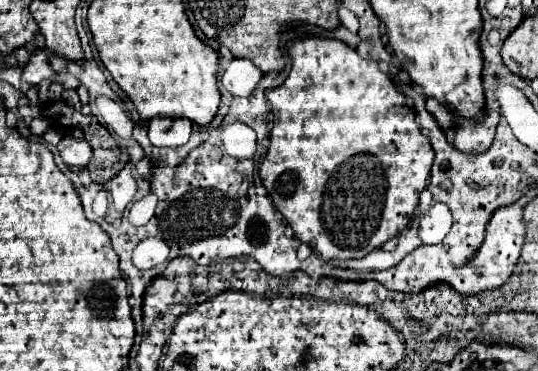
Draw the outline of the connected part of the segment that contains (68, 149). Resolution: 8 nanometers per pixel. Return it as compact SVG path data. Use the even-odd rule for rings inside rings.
M63 136L57 144L57 150L67 166L87 166L91 160L91 146L85 140L77 140L73 136Z

